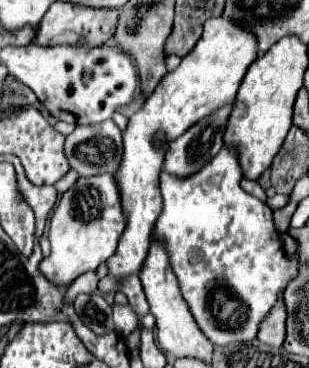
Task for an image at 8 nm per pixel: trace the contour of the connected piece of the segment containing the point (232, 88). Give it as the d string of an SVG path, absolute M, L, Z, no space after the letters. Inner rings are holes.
M209 18L203 28L201 40L195 48L183 56L181 64L167 72L159 82L155 92L147 98L143 108L129 118L127 128L123 130L123 160L117 168L115 182L121 192L121 206L127 218L125 232L119 240L119 248L115 256L107 260L109 276L115 280L123 280L131 274L139 274L145 264L147 252L151 248L151 228L153 218L157 218L157 210L161 210L161 192L159 192L159 172L163 166L165 152L177 136L187 132L193 124L207 118L215 110L233 104L237 88L255 60L257 44L255 38L245 28L237 28L235 22L225 18ZM163 134L165 140L161 146L155 146L155 136Z

